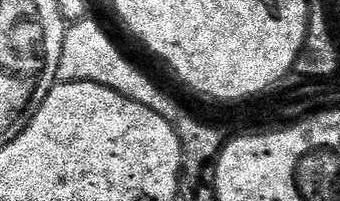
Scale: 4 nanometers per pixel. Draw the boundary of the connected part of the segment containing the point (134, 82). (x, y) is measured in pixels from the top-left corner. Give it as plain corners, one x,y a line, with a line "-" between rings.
88,18
77,23
70,23
63,38
63,50
59,59
58,81
62,84
71,82
95,82
99,86
107,86
129,100
139,102
155,114
170,122
177,122
181,116
181,108
152,80
144,76
123,53
117,49
117,44
105,33
105,28
94,18

